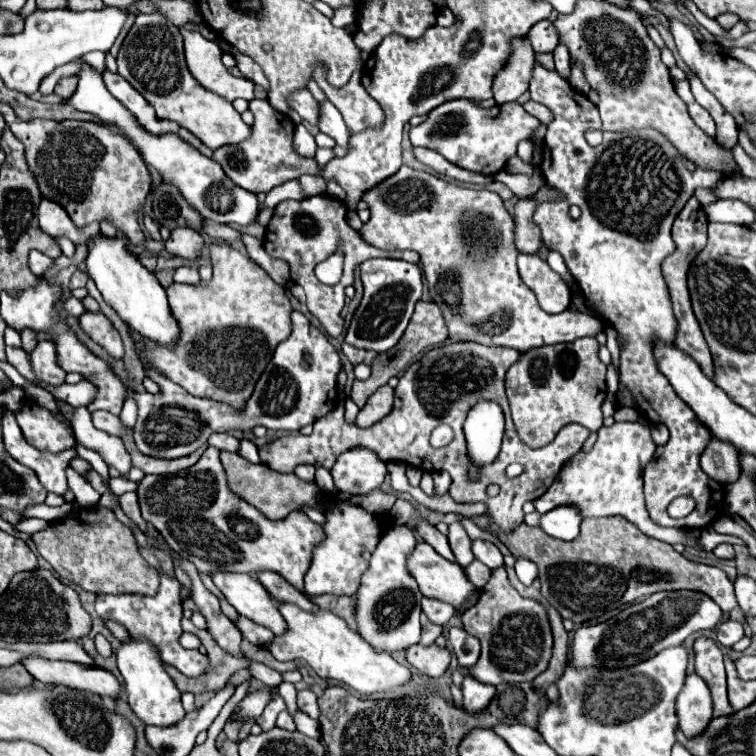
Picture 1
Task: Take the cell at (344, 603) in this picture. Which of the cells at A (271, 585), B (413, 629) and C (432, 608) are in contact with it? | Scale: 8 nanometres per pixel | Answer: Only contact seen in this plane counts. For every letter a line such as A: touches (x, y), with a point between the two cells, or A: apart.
A: touches (313, 602)
B: touches (353, 613)
C: apart

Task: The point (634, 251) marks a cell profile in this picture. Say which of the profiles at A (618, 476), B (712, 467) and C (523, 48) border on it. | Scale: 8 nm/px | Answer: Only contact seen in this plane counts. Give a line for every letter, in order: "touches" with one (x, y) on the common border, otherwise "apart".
A: touches (644, 494)
B: touches (701, 467)
C: touches (531, 74)

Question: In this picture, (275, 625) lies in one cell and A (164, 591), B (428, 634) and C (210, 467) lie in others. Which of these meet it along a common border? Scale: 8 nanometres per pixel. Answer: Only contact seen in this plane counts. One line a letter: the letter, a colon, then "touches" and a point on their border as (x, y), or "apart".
A: apart
B: apart
C: touches (232, 572)

